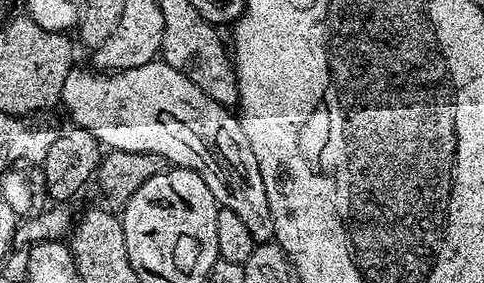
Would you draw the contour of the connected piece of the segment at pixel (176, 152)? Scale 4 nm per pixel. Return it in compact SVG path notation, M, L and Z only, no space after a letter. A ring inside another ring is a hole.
M163 59L156 61L149 61L143 64L142 67L135 67L123 70L116 70L110 75L103 73L94 73L92 70L87 71L74 67L70 69L67 79L64 80L63 91L61 92L61 103L65 105L68 113L71 115L71 120L76 126L87 129L96 137L98 142L109 148L110 150L125 150L132 153L147 153L163 155L168 164L182 169L189 169L195 171L201 179L207 184L211 190L220 208L227 211L235 211L235 215L239 215L239 219L243 219L243 223L247 226L247 231L251 231L254 242L269 243L274 240L273 235L273 220L271 219L271 207L267 202L266 187L263 186L262 172L259 171L258 159L255 157L255 151L251 148L251 143L247 140L247 135L243 132L240 118L226 105L221 105L217 100L211 99L201 88L197 87L195 83L187 79L182 72L177 68L171 67Z

